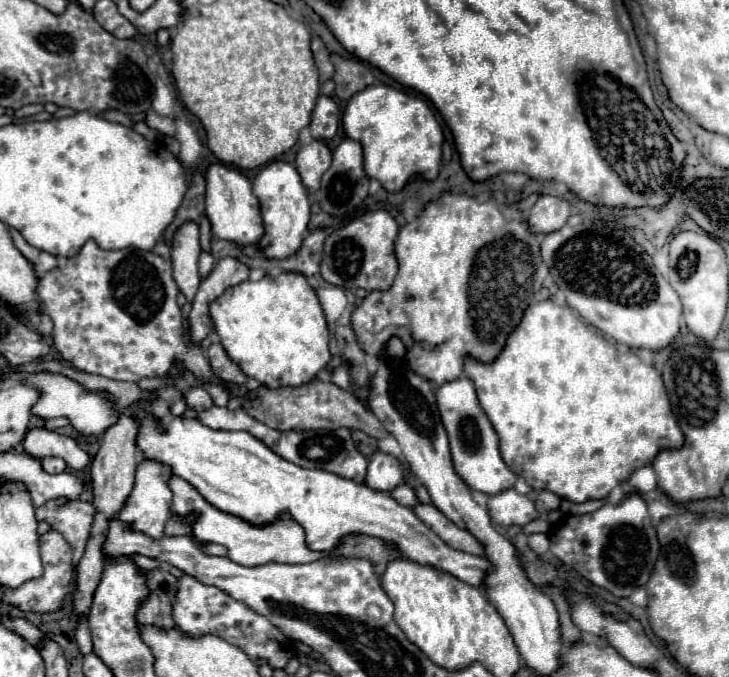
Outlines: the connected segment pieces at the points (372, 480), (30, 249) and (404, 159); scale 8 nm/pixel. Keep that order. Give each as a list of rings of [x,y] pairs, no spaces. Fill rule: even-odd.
[[[377,451],[369,459],[365,485],[371,487],[373,491],[391,491],[401,483],[403,483],[403,471],[399,467],[399,461],[393,455]]]
[[[9,229],[11,231],[11,239],[13,239],[13,243],[15,243],[15,247],[33,263],[33,267],[35,267],[35,271],[37,271],[37,275],[41,277],[43,273],[49,273],[49,269],[57,269],[57,257],[53,257],[51,253],[45,253],[45,251],[41,251],[41,249],[37,249],[37,247],[33,247],[33,245],[29,245],[23,237],[21,237],[21,233],[17,231],[17,229]]]
[[[371,85],[355,93],[343,115],[347,137],[361,141],[365,155],[365,173],[377,179],[387,191],[401,191],[411,177],[433,181],[441,169],[441,127],[421,97],[407,95],[389,85]]]

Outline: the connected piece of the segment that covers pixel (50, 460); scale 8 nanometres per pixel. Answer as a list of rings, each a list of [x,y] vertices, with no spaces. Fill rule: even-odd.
[[[45,457],[41,459],[41,467],[47,471],[47,473],[63,473],[67,469],[65,461],[59,459],[59,457]]]

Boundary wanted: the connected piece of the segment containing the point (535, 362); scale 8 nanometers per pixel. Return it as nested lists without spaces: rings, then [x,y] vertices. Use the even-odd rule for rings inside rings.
[[[551,299],[535,301],[527,307],[519,327],[509,335],[507,345],[505,345],[503,353],[495,359],[495,363],[483,365],[483,363],[475,363],[473,357],[467,357],[465,375],[473,381],[479,405],[485,411],[485,415],[489,417],[495,433],[499,435],[499,449],[501,449],[501,457],[507,463],[507,467],[513,473],[521,475],[533,489],[537,489],[537,491],[545,489],[545,491],[551,491],[551,493],[555,493],[563,499],[575,501],[575,503],[605,499],[617,483],[627,481],[633,475],[633,471],[653,463],[653,459],[657,457],[657,453],[661,453],[661,449],[679,449],[685,443],[685,435],[681,433],[681,429],[675,421],[675,415],[671,411],[671,403],[669,403],[669,397],[667,397],[659,371],[651,365],[645,365],[635,353],[629,353],[627,349],[619,349],[617,345],[609,343],[605,337],[597,335],[587,325],[583,325],[583,321],[579,321],[579,317],[573,317],[573,311],[569,307],[559,307]]]

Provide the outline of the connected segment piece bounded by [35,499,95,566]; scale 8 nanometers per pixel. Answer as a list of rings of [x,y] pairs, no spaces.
[[[49,501],[35,511],[39,521],[47,521],[55,531],[59,531],[69,545],[73,545],[73,565],[77,566],[83,551],[85,541],[91,531],[95,507],[85,501]]]

